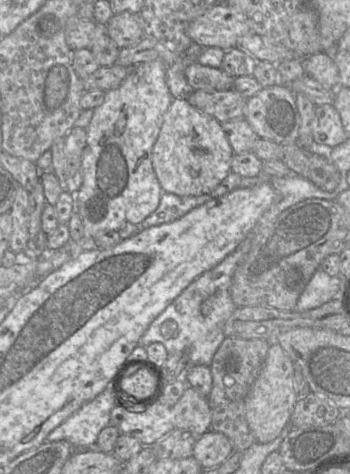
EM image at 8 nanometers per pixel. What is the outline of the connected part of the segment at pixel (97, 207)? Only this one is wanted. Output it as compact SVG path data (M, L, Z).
M162 60L143 62L135 66L121 84L105 92L103 103L96 107L86 128L87 141L82 153L83 182L77 194L77 213L83 224L80 240L69 240L54 252L37 259L36 276L42 280L64 263L85 250L94 248L94 239L107 231L119 231L126 224L140 225L158 207L162 189L152 166L152 148L160 133L164 116L174 99L166 83L168 65Z

